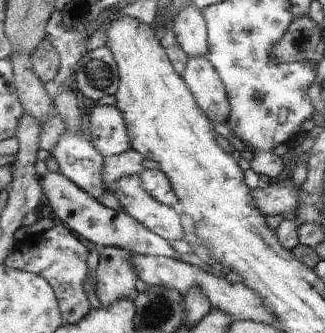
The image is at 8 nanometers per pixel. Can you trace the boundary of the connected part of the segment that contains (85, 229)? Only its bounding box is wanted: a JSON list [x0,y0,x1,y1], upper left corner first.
[40,171,183,260]

